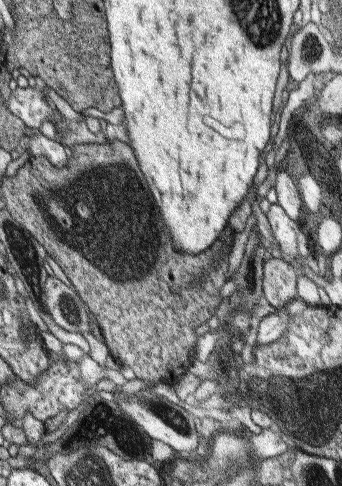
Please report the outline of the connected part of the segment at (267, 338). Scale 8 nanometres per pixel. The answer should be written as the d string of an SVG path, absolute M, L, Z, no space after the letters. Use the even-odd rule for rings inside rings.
M294 298L285 307L278 309L276 314L262 318L257 330L257 344L271 344L276 342L288 330L288 323L292 317L300 315L306 304L300 298Z

